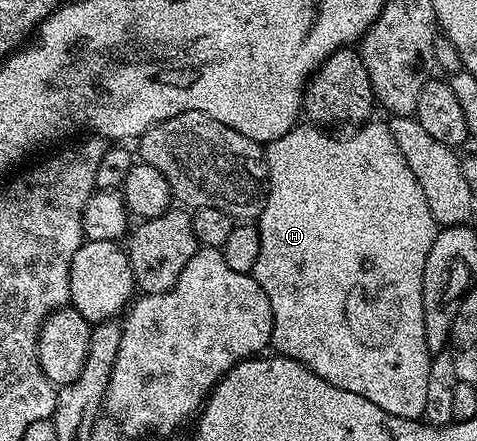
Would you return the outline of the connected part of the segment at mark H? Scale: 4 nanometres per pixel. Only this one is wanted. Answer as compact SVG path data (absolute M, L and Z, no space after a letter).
M374 122L359 126L355 130L358 132L351 139L329 139L322 132L325 130L317 126L296 125L288 133L284 133L284 137L268 144L264 151L268 190L264 209L256 220L260 251L252 274L272 305L270 342L277 354L300 361L305 367L312 369L316 377L324 377L328 385L336 385L336 389L348 389L348 393L360 393L360 397L368 397L368 401L372 401L372 405L380 405L384 413L392 413L405 419L422 419L431 356L425 345L421 283L424 281L425 258L428 257L436 234L436 224L432 217L432 209L428 209L428 201L424 201L424 189L420 189L420 181L412 175L412 169L408 167L408 161L400 151L400 145L396 145L396 137L392 137L385 122Z

